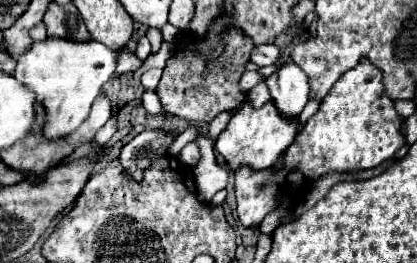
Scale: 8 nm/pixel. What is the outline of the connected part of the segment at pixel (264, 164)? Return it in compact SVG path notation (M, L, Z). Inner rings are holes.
M249 101L239 107L239 111L231 117L227 129L217 137L215 149L225 157L225 163L235 171L241 165L249 165L251 169L267 169L271 167L279 155L293 143L301 123L285 121L277 109L273 109L273 101L265 103L263 107L255 109Z

